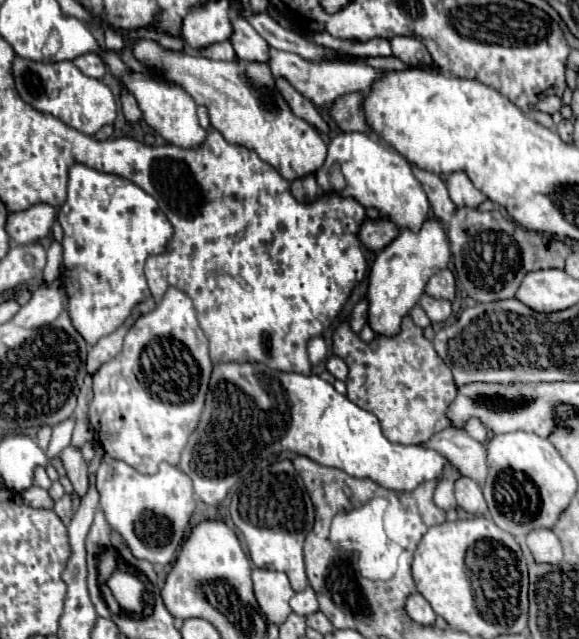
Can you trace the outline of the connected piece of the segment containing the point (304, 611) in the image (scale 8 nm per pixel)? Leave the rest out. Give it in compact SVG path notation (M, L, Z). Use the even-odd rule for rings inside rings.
M307 586L305 590L295 592L295 596L291 598L291 608L293 608L297 614L301 614L301 616L307 616L307 614L317 612L319 606L317 606L317 596L315 596L313 588Z

